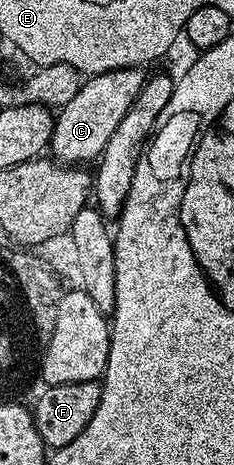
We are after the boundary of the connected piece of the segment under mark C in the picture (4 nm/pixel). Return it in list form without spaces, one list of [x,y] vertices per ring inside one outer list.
[[[138,67],[95,73],[89,79],[83,80],[72,101],[57,110],[49,152],[59,162],[71,167],[86,163],[82,161],[97,162],[104,147],[108,147],[108,139],[112,139],[116,127],[120,127],[120,119],[128,115],[136,95],[140,95],[143,80],[143,70]]]

